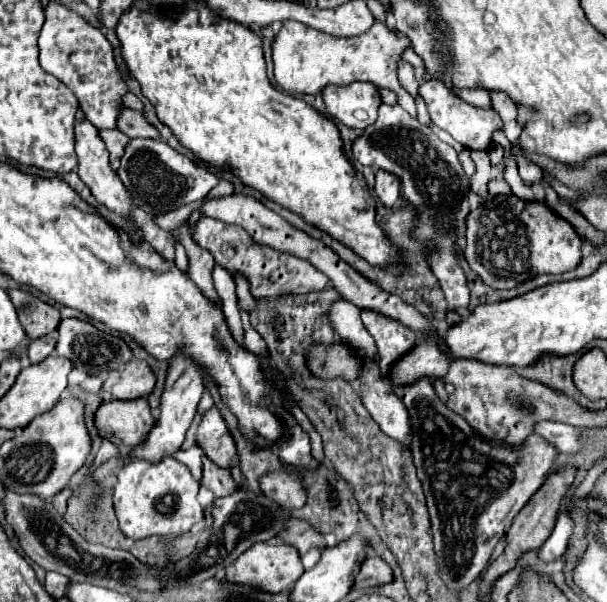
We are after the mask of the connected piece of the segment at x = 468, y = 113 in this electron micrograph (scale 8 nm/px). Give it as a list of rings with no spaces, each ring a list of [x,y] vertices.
[[[428,81],[420,85],[420,95],[428,105],[428,113],[434,125],[448,131],[458,143],[462,143],[468,149],[488,149],[492,145],[492,131],[502,127],[500,117],[496,111],[488,111],[476,105],[470,105],[458,97],[454,97],[444,85],[438,85],[438,81]]]

